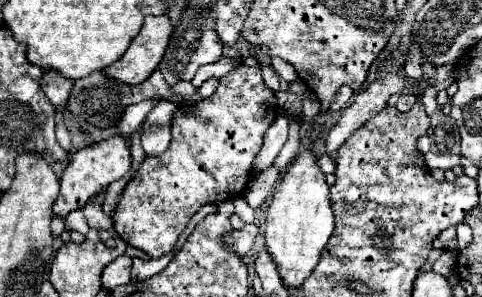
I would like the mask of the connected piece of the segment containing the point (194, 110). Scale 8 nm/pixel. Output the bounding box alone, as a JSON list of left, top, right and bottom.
[114,65,278,259]

